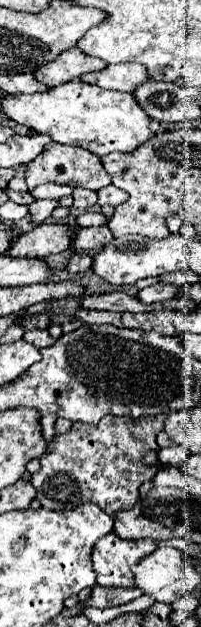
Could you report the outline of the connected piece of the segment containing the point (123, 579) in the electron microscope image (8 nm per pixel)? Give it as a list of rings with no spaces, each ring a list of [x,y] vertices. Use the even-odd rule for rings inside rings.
[[[115,533],[101,537],[91,553],[97,583],[103,587],[133,587],[131,567],[155,549],[155,541],[125,541]]]

